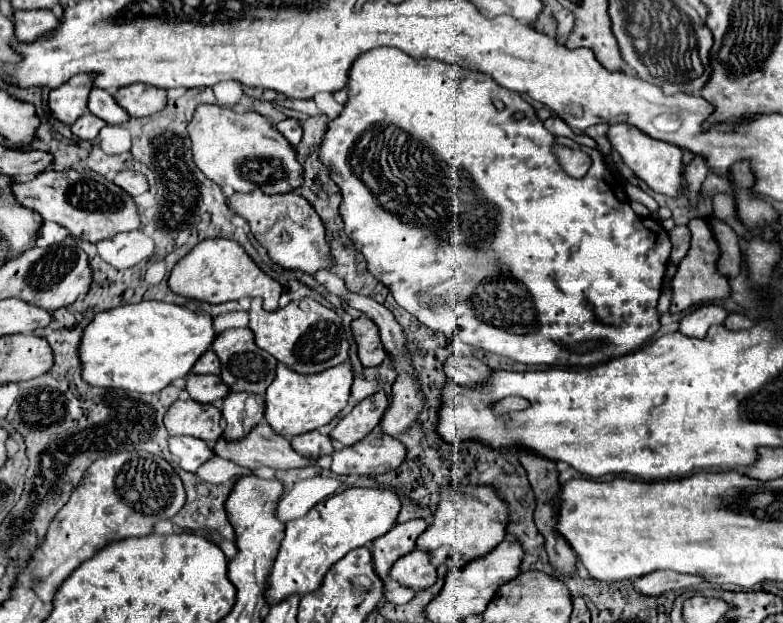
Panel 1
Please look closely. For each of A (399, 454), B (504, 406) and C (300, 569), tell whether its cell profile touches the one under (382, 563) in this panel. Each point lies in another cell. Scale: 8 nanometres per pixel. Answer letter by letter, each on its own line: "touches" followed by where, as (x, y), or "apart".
A: apart
B: apart
C: touches (384, 534)

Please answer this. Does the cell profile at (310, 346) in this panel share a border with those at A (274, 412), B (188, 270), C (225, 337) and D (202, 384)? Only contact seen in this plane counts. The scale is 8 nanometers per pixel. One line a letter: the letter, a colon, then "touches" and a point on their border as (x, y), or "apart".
A: touches (309, 373)
B: touches (263, 305)
C: touches (262, 348)
D: apart

